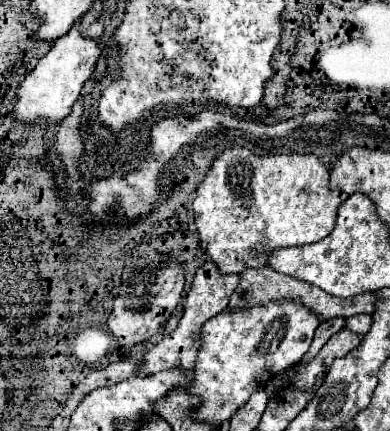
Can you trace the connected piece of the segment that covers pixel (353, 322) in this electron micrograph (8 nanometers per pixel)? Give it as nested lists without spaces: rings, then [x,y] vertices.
[[[354,315],[354,317],[348,317],[346,319],[346,329],[350,329],[352,333],[360,333],[360,335],[366,335],[368,333],[368,329],[370,329],[370,325],[372,325],[372,317],[368,317],[368,315]]]

